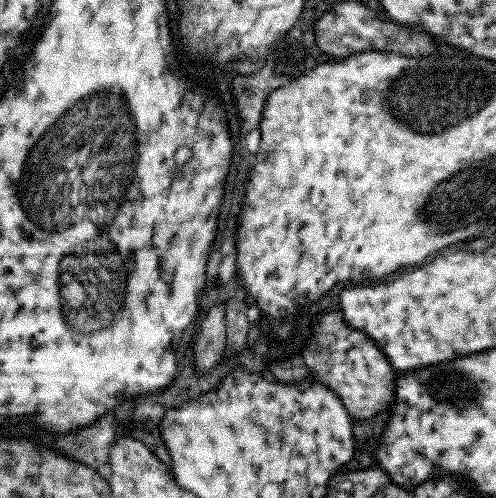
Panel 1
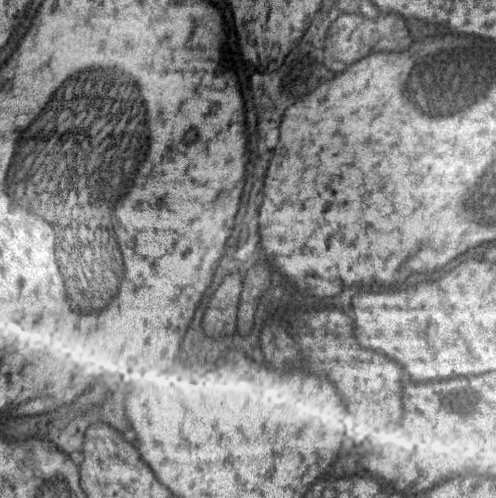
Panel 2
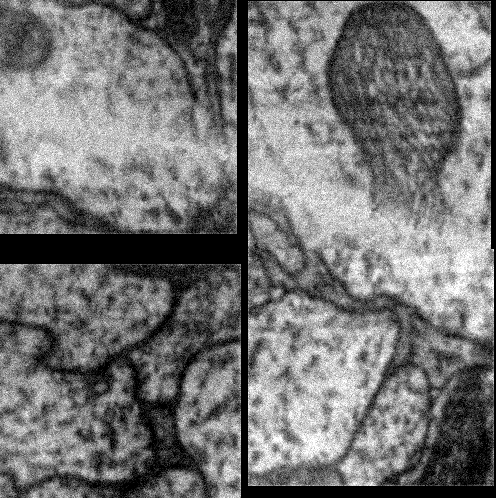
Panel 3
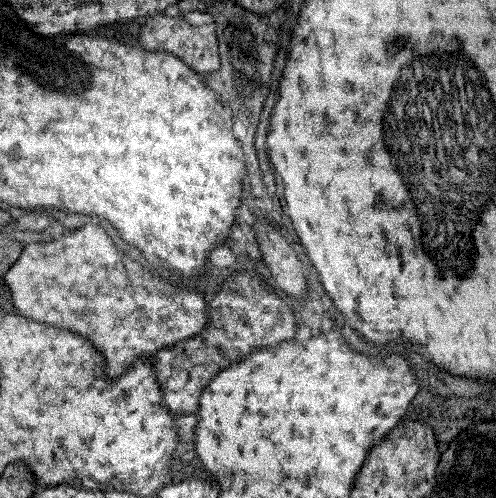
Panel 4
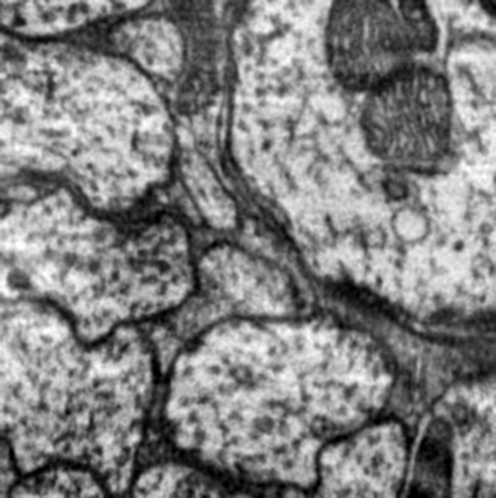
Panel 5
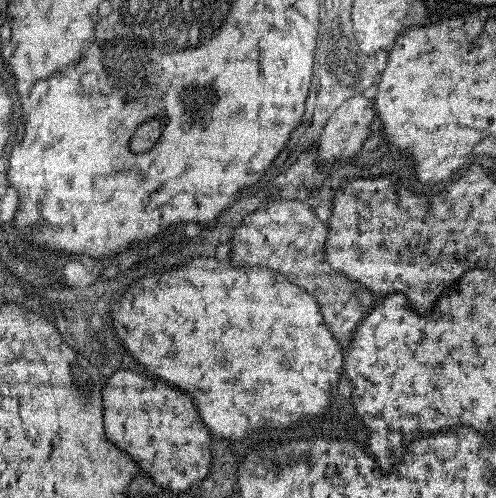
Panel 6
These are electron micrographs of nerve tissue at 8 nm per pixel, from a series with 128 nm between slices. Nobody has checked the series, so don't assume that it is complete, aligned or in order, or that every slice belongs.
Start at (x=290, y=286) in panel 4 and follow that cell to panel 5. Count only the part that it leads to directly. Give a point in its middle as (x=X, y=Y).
(x=218, y=209)

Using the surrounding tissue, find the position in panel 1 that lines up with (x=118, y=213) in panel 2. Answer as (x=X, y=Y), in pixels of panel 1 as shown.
(x=123, y=216)

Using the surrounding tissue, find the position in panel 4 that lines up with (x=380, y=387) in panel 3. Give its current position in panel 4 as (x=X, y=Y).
(x=387, y=447)

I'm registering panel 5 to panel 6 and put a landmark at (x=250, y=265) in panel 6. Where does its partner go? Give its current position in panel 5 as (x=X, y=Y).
(x=288, y=305)

